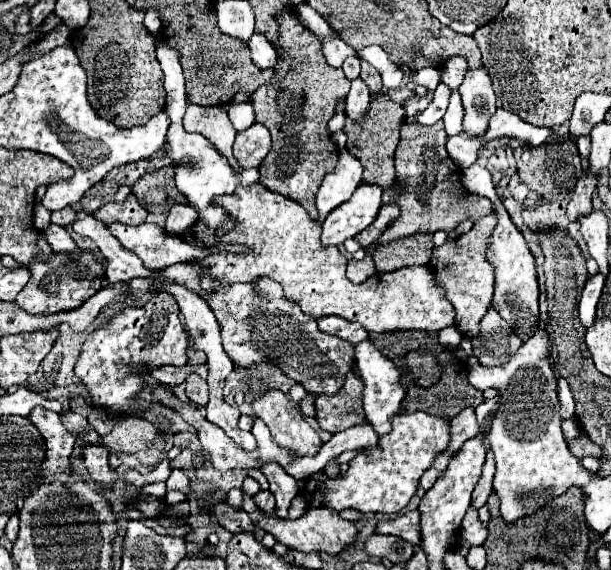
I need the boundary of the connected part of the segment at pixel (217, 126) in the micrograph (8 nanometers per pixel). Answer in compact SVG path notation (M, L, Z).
M187 98L187 110L183 125L185 125L185 131L201 133L211 143L215 143L215 147L223 155L227 155L229 163L233 163L233 167L239 171L239 163L235 161L235 157L231 153L231 145L233 145L237 131L233 129L233 125L223 109L219 109L219 107L205 107L203 109Z

